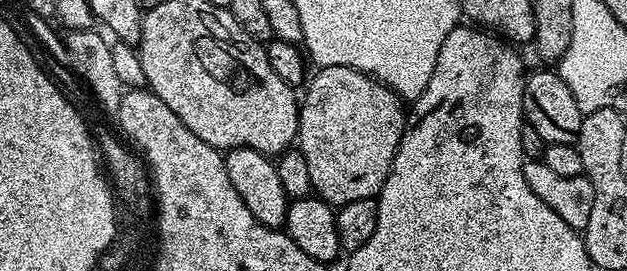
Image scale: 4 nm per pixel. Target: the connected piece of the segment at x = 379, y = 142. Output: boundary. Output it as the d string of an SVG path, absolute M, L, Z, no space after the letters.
M323 67L315 70L305 91L306 96L301 96L298 108L296 147L304 153L304 161L308 161L313 194L335 209L352 201L375 198L392 169L402 134L406 132L408 111L402 108L405 107L404 101L391 87L351 67Z

